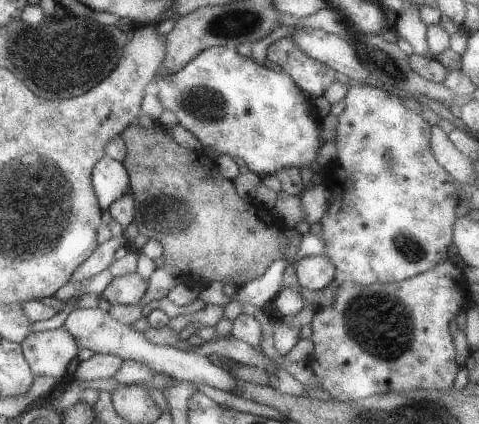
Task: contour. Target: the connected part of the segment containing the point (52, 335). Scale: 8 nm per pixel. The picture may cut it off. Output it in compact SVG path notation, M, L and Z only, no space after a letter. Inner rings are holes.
M65 327L55 330L46 330L44 332L33 332L23 343L24 352L27 359L31 362L37 376L55 376L62 378L67 375L71 361L79 355L81 349L78 339Z

